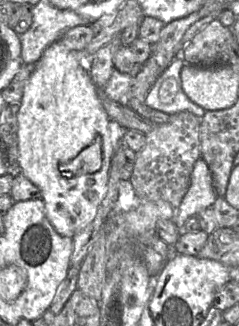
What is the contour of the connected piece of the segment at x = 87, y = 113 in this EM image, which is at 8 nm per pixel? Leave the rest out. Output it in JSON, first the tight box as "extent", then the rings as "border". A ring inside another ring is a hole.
{"extent":[17,40,118,238],"border":[[[61,40],[45,49],[25,86],[17,130],[18,170],[40,189],[46,216],[57,233],[70,238],[94,220],[107,193],[112,160],[118,151],[111,142],[110,118],[102,106],[97,87],[89,73],[83,70],[76,52],[67,48]],[[95,141],[102,155],[100,169],[93,173],[70,174],[69,161]]]}

